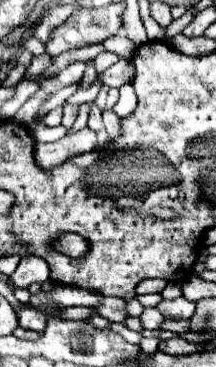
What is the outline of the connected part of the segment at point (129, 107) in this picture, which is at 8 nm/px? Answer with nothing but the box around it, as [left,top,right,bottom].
[113,83,137,119]

